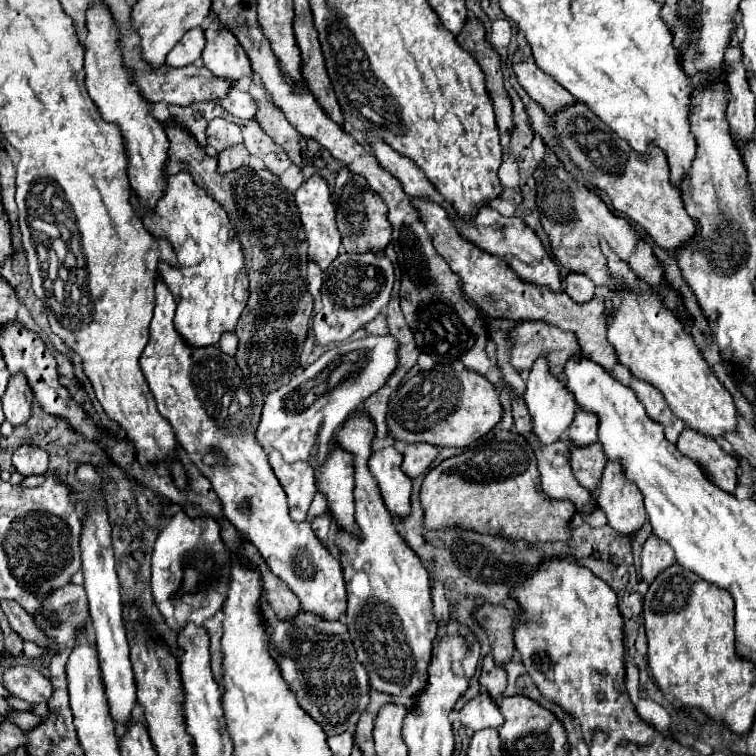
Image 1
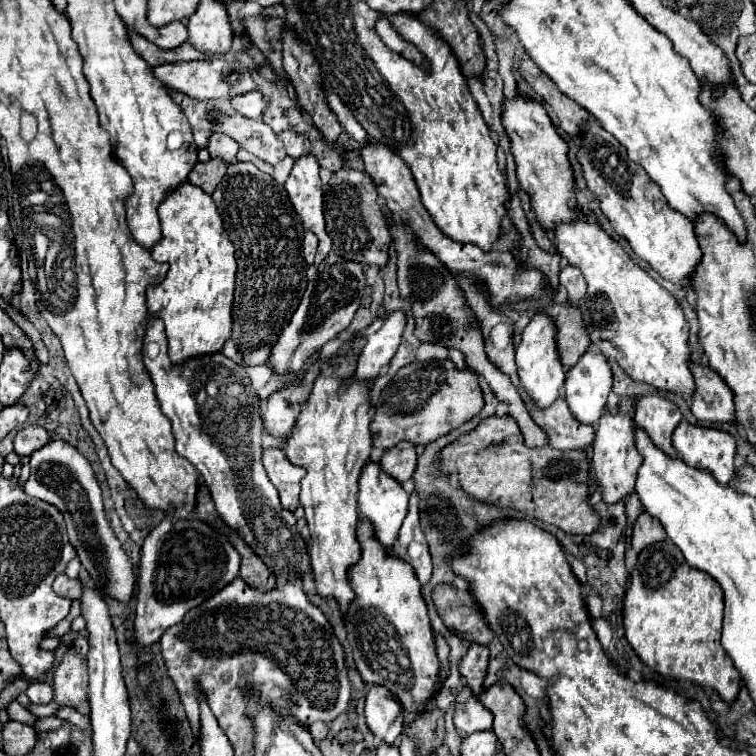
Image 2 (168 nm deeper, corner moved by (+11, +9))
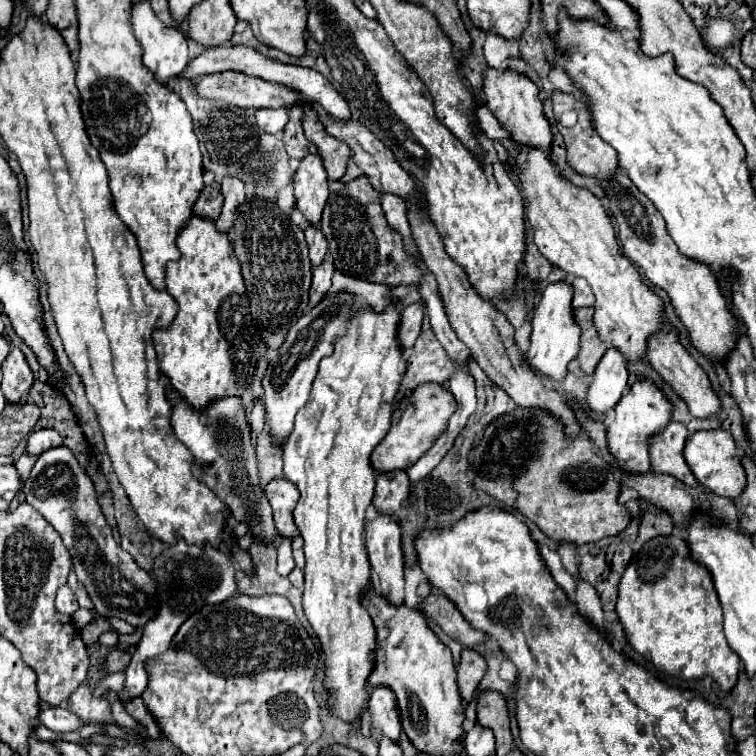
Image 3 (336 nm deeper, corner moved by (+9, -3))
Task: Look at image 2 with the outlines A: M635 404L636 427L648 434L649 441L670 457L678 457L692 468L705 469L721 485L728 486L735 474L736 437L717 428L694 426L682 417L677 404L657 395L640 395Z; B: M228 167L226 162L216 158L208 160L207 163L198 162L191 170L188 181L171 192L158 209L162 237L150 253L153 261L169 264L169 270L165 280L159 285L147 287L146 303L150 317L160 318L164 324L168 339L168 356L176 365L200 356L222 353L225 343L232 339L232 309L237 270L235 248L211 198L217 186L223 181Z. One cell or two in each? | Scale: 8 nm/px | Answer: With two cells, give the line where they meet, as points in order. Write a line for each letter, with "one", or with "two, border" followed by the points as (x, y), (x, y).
A: two, border (682, 418), (671, 434), (671, 443), (678, 456)
B: two, border (188, 182), (197, 185), (210, 195)

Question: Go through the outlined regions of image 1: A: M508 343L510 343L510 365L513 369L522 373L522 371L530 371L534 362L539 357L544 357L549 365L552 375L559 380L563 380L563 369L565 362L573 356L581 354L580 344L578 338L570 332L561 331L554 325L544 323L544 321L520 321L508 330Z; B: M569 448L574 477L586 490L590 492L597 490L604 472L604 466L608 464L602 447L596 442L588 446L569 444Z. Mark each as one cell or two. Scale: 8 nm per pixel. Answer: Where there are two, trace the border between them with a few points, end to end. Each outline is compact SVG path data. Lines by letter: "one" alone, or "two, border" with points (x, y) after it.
A: one
B: one

